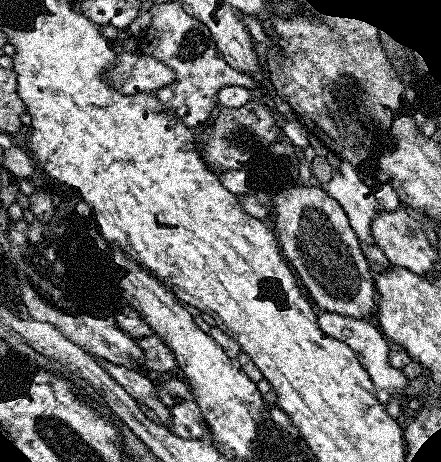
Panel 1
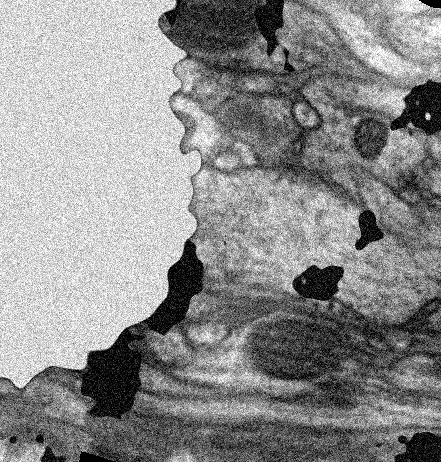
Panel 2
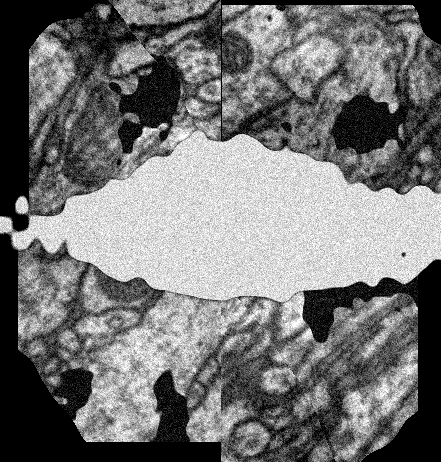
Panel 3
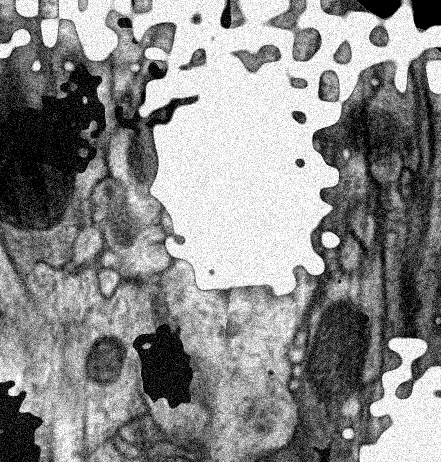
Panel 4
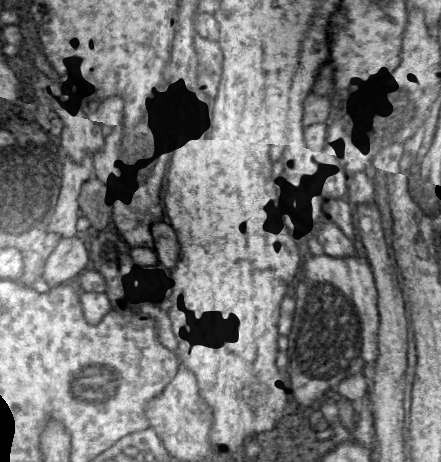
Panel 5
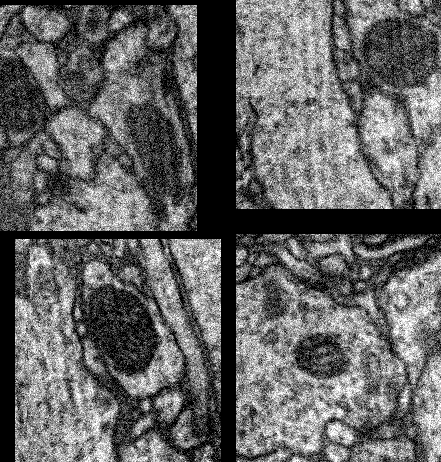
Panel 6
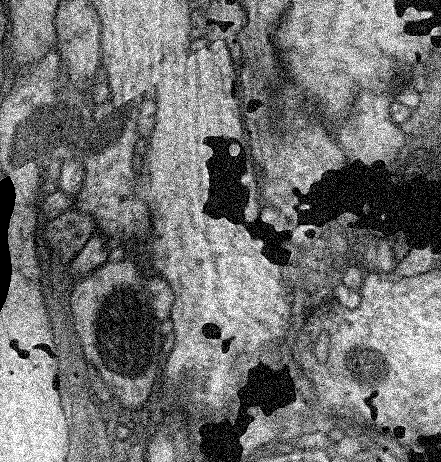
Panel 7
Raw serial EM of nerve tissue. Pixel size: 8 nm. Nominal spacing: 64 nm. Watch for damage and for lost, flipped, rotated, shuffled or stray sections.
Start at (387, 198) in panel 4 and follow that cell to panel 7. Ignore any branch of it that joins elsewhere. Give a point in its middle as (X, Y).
(55, 205)

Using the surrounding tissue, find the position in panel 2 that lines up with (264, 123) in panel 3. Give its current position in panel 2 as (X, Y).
(327, 190)

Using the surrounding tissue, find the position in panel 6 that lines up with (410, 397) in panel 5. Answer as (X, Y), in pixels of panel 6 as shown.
(174, 261)

